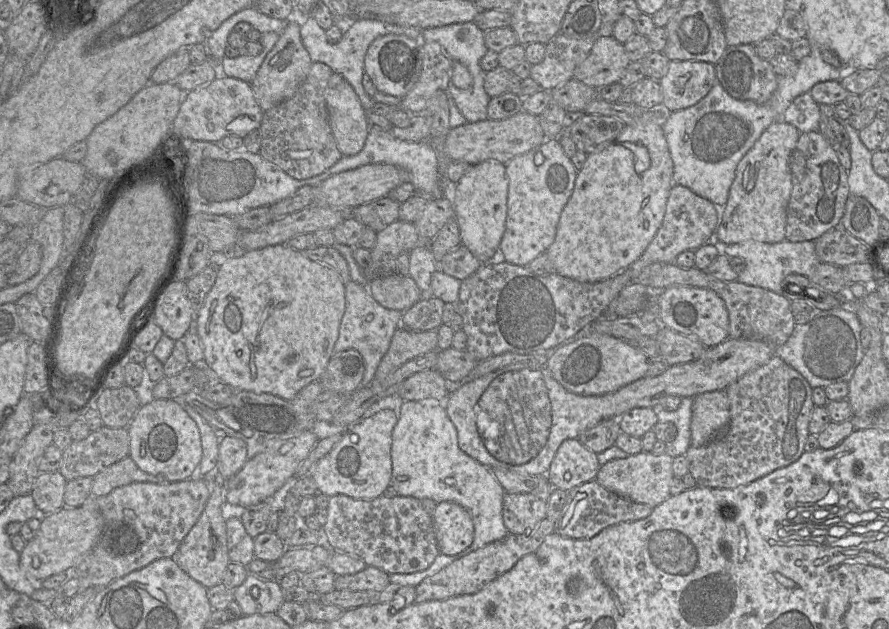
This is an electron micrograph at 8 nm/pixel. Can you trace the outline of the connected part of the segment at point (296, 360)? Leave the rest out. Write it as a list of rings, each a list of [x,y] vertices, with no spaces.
[[[277,244],[249,252],[229,253],[220,259],[220,270],[208,293],[204,306],[196,313],[197,333],[204,349],[204,360],[219,380],[235,390],[270,393],[283,399],[293,399],[305,386],[318,380],[325,371],[340,333],[346,308],[346,285],[339,273],[328,265],[313,261],[288,244]]]

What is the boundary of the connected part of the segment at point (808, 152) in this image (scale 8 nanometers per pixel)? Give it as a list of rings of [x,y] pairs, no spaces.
[[[819,131],[800,133],[791,156],[792,191],[787,209],[786,240],[815,241],[841,224],[850,195],[848,171]]]

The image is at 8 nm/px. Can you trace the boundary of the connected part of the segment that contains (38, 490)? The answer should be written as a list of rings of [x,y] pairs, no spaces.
[[[60,471],[39,473],[30,493],[38,509],[47,516],[61,511],[67,482]]]

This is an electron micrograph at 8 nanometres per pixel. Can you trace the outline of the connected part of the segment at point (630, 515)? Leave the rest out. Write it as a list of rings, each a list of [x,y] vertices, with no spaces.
[[[595,479],[568,491],[568,500],[555,532],[564,537],[589,539],[615,524],[646,518],[652,510],[646,504],[633,502],[604,488]]]

